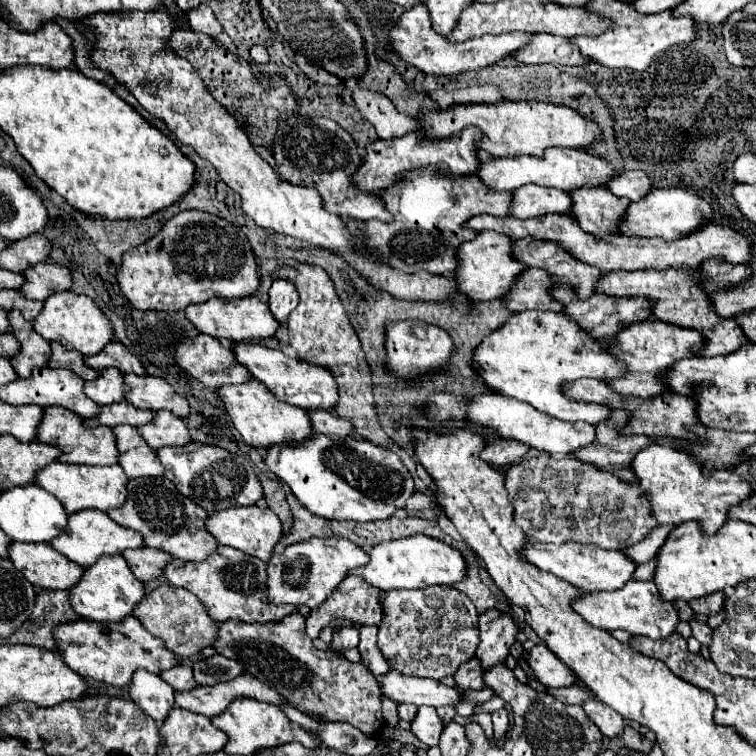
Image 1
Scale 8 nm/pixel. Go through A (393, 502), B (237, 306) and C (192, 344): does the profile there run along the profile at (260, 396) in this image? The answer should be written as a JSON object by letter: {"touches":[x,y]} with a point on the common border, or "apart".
{"A":{"touches":[288,442]},"B":"apart","C":{"touches":[233,383]}}

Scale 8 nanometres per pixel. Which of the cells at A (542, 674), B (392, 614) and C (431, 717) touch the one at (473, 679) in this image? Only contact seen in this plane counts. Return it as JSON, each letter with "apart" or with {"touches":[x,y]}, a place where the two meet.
{"A":"apart","B":{"touches":[460,664]},"C":"apart"}

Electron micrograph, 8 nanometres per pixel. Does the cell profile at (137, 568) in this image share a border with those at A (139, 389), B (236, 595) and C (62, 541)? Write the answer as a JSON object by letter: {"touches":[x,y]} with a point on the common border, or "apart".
{"A":"apart","B":{"touches":[163,566]},"C":{"touches":[131,548]}}

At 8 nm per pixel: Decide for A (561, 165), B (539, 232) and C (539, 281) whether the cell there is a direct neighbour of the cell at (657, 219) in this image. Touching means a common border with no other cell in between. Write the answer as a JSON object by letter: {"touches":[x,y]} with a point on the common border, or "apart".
{"A":"apart","B":{"touches":[660,237]},"C":"apart"}

